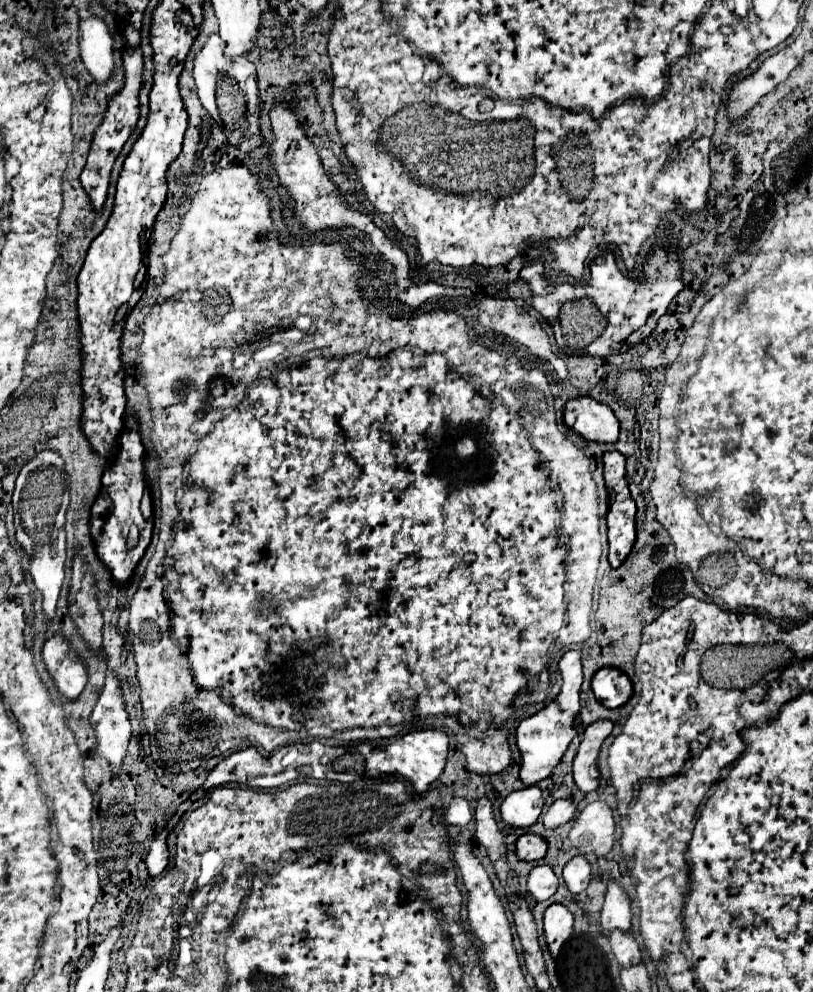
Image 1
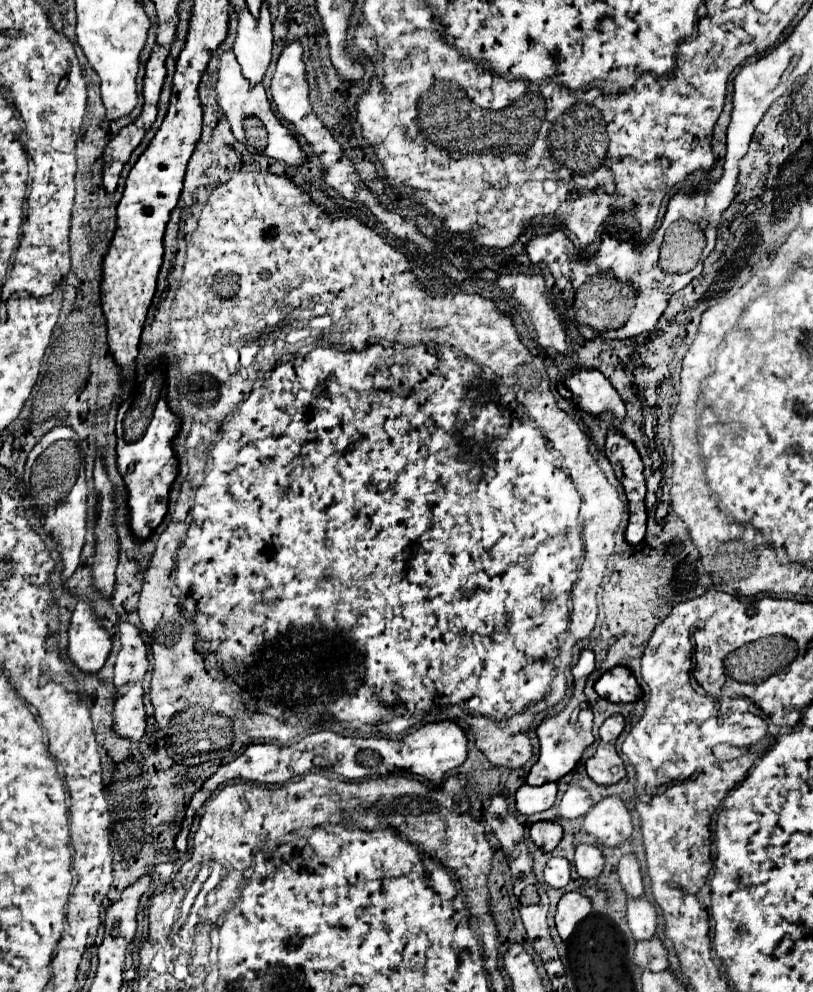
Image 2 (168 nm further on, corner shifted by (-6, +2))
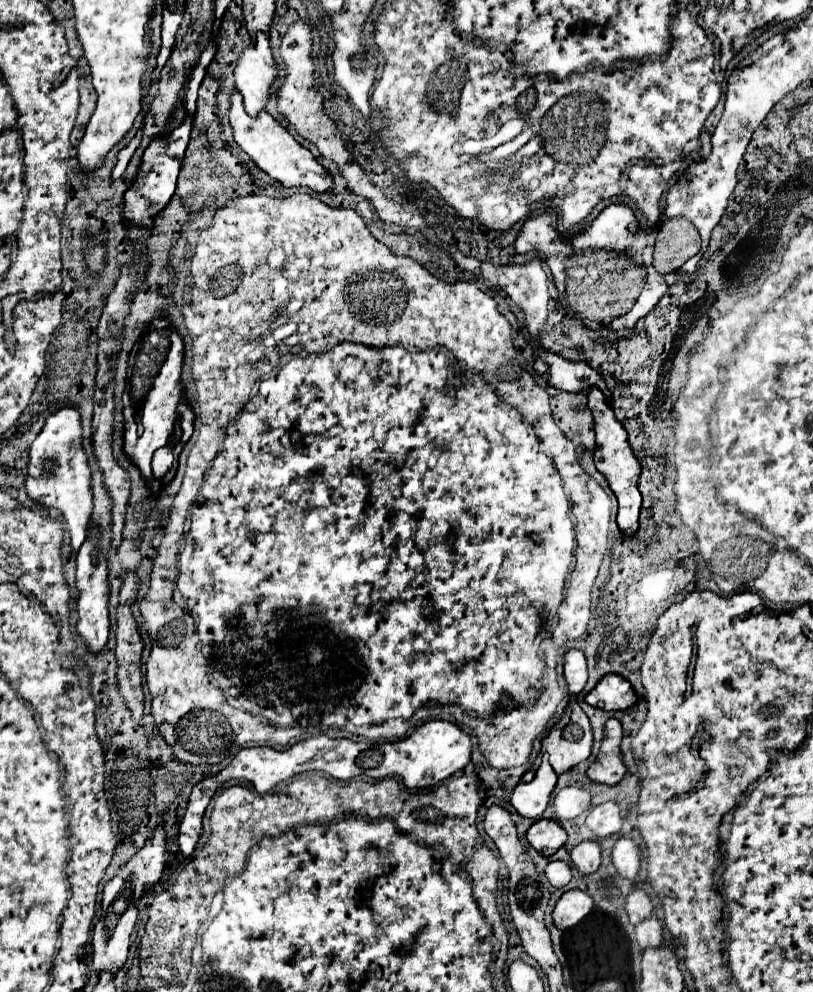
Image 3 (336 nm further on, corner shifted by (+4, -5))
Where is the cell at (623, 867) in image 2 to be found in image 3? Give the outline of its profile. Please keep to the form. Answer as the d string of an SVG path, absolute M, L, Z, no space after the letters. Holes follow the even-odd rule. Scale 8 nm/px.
M620 837L614 845L614 851L612 851L612 863L618 869L620 877L634 881L636 875L638 875L638 867L640 867L638 845L628 837Z

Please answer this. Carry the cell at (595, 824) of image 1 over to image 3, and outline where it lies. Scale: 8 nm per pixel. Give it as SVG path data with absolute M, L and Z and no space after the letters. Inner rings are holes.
M606 801L598 807L594 807L586 817L586 827L590 831L594 831L600 839L606 839L610 835L620 833L622 817L620 817L618 805L614 801Z

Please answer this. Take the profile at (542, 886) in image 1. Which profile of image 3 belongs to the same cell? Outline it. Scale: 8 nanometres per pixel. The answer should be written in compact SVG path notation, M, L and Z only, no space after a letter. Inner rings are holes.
M550 861L544 869L544 875L546 879L550 881L552 887L560 889L564 885L568 885L568 881L572 879L572 869L568 863L562 863L562 861Z

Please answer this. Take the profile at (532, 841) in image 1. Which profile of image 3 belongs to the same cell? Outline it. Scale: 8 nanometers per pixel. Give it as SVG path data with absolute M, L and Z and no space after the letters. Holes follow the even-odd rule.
M540 819L532 823L532 827L526 833L526 839L538 853L542 853L544 857L550 857L564 845L566 833L556 821Z

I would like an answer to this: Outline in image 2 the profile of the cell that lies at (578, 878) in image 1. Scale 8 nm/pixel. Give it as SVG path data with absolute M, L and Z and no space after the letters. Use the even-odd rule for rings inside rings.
M580 844L576 848L576 856L574 856L574 866L576 872L584 878L584 880L594 880L598 878L598 874L604 868L604 856L602 850L596 844Z

